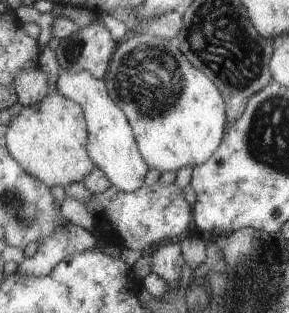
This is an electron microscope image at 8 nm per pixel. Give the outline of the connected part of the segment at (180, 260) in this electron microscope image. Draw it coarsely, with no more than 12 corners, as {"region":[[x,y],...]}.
{"region":[[181,243],[151,249],[151,271],[179,287],[185,257]]}

